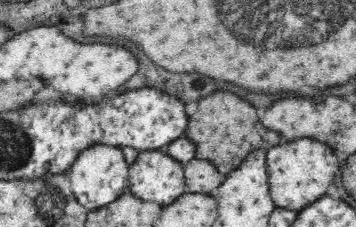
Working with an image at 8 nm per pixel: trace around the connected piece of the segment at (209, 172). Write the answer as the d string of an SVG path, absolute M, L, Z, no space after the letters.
M194 157L182 164L185 187L190 193L210 193L225 180L225 175L218 171L211 160Z

